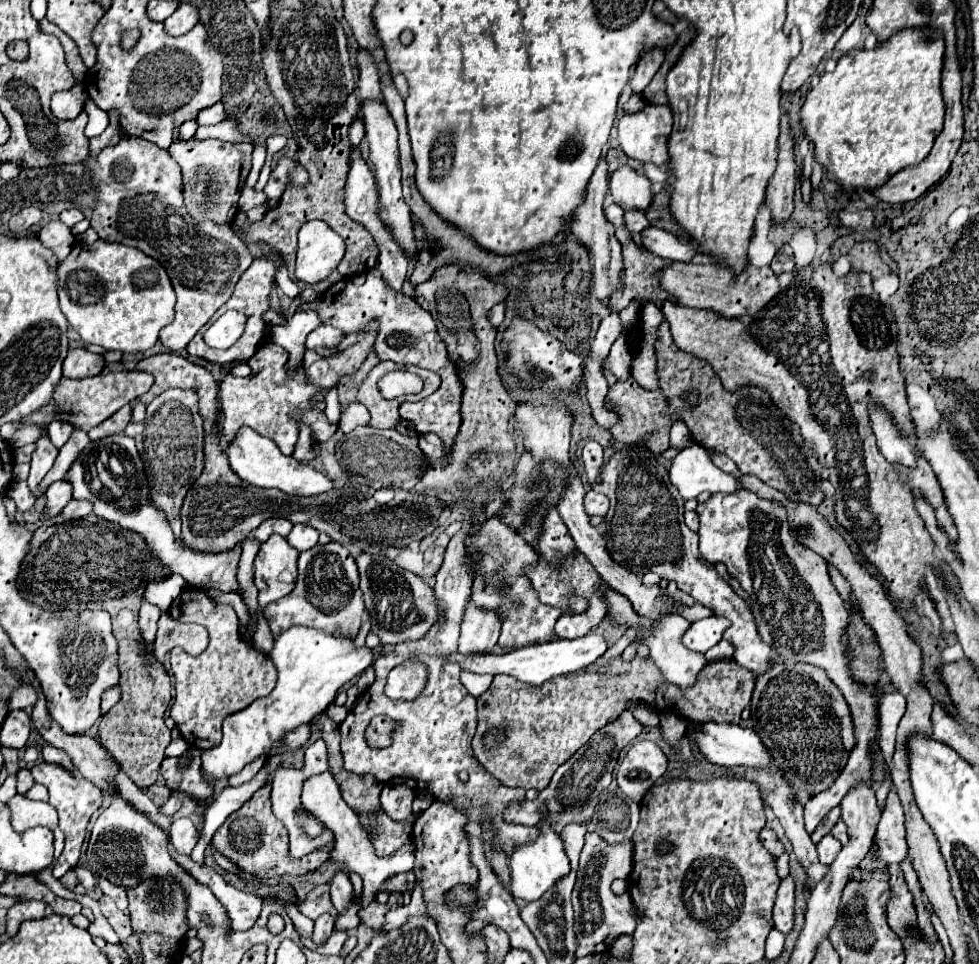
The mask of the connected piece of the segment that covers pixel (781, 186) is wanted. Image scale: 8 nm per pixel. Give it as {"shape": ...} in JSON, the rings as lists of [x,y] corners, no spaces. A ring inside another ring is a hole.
{"shape":[[[788,115],[780,125],[780,153],[778,167],[766,189],[766,205],[770,209],[772,223],[786,223],[794,211],[794,187],[796,187],[796,163],[792,157],[792,137],[788,133]]]}

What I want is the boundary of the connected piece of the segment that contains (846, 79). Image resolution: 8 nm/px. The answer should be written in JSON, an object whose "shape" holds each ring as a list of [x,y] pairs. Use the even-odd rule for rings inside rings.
{"shape":[[[922,27],[900,31],[876,49],[858,51],[856,57],[844,55],[832,73],[824,73],[816,87],[806,95],[800,109],[804,137],[814,145],[814,163],[832,173],[844,193],[858,189],[874,191],[898,171],[918,165],[930,153],[934,137],[942,131],[944,101],[940,93],[940,71],[944,59],[944,39],[938,29]]]}

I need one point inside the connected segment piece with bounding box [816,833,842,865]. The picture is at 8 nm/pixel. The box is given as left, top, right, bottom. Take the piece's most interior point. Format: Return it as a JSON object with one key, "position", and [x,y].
{"position":[828,847]}

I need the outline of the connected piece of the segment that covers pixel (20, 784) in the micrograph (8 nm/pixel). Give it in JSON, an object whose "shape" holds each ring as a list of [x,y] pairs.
{"shape":[[[24,767],[24,769],[20,769],[17,772],[17,793],[20,795],[26,795],[26,791],[30,789],[34,785],[34,777],[32,777],[32,773]]]}

